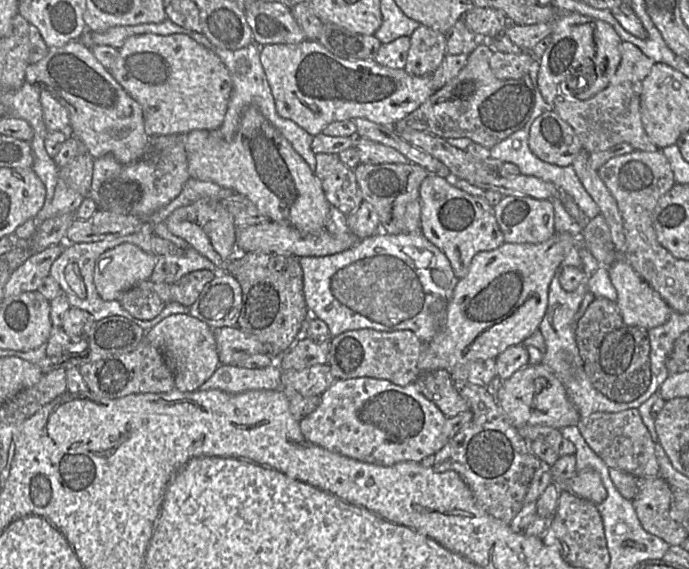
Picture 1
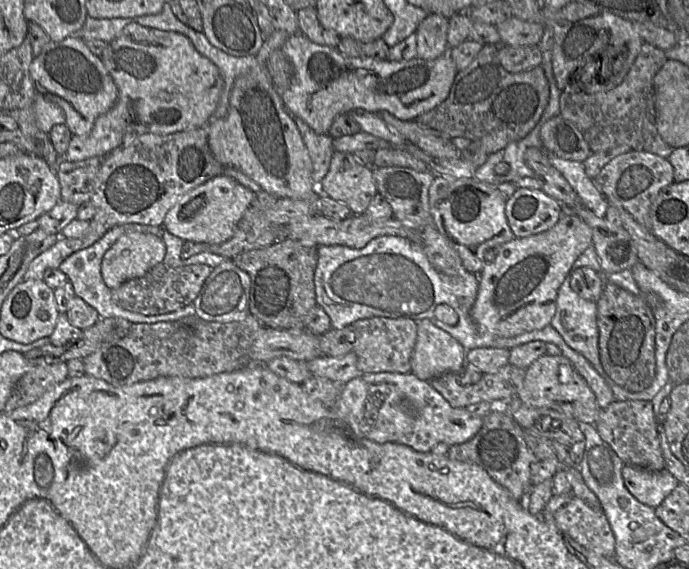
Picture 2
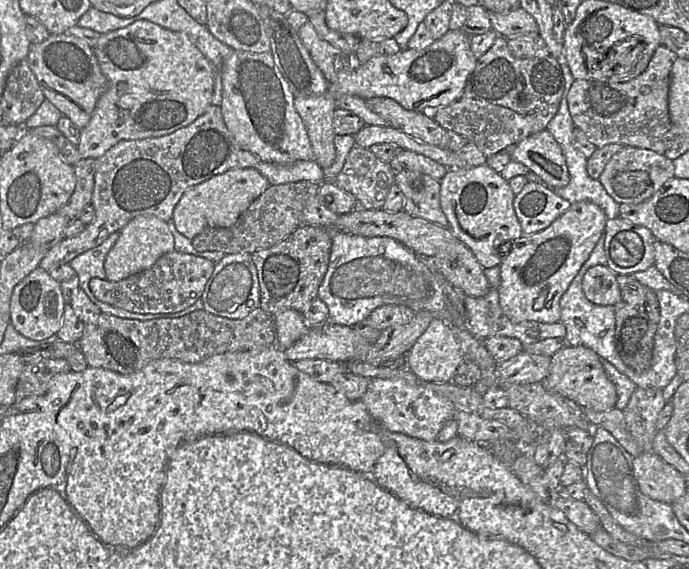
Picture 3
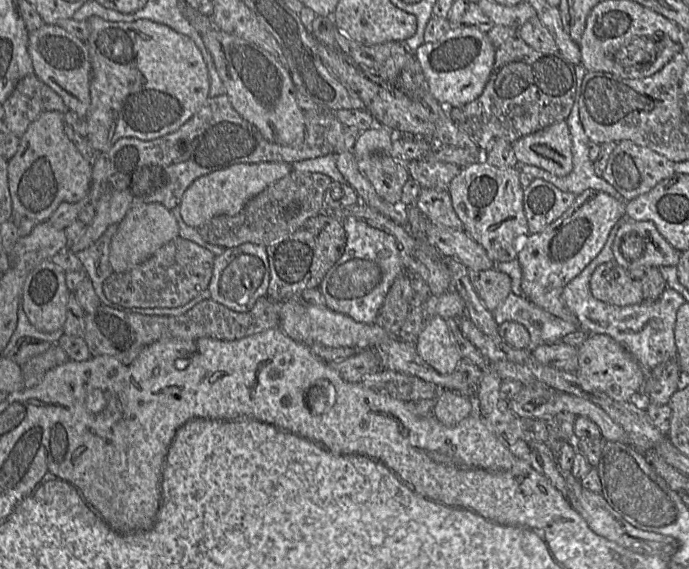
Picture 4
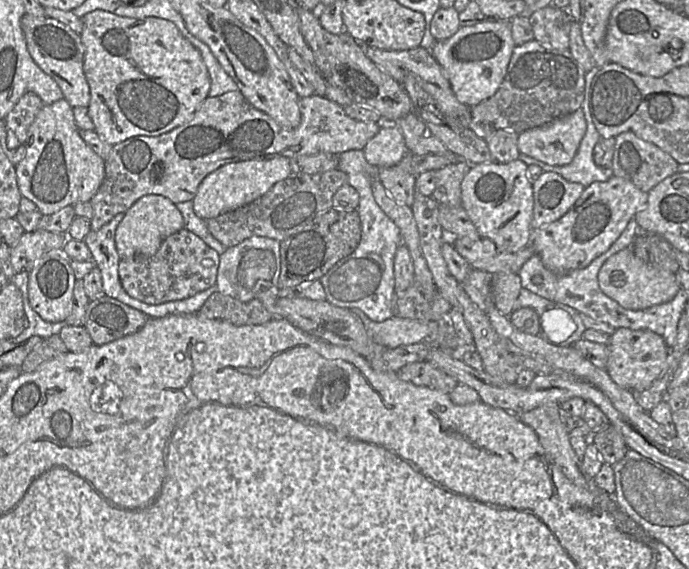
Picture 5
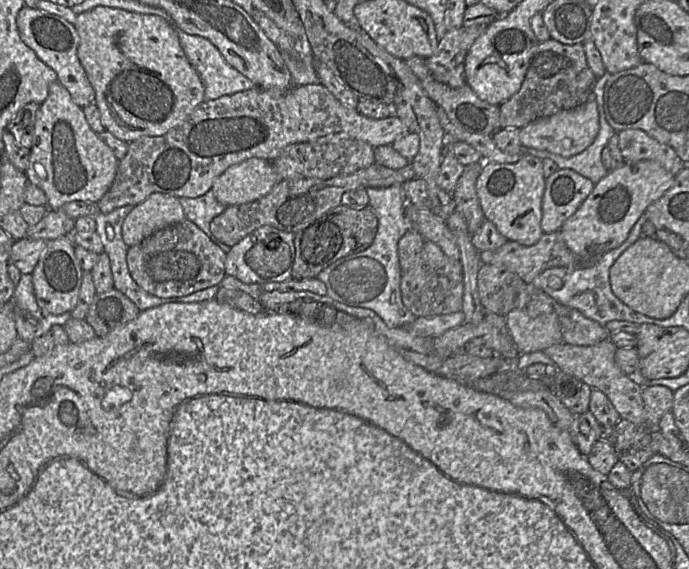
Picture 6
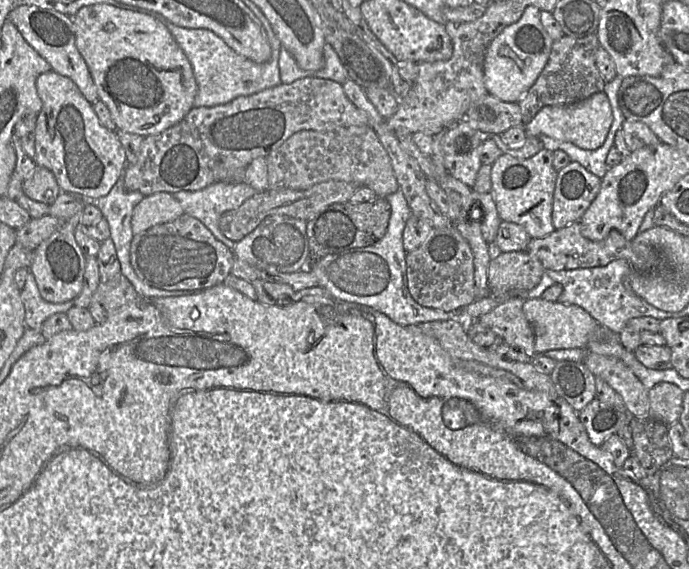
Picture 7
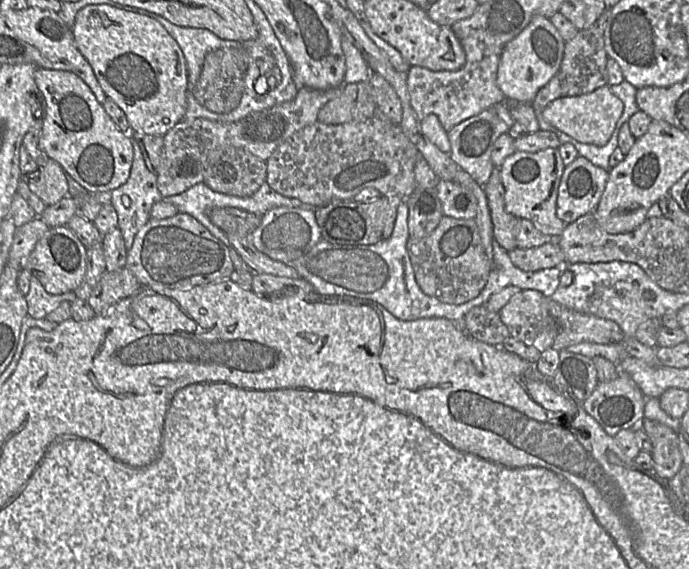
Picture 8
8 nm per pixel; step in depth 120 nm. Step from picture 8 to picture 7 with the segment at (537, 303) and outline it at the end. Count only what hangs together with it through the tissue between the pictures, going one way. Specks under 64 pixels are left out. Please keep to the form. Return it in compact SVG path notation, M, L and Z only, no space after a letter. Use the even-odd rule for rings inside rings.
M522 296L506 298L493 310L476 320L490 328L503 343L518 348L527 356L534 358L535 335L523 312L525 300Z

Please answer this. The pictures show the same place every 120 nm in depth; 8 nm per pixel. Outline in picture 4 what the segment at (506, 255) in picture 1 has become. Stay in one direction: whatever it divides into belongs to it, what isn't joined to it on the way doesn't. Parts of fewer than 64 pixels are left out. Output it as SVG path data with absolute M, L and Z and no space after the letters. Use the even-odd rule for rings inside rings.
M588 189L576 196L569 209L543 231L529 234L520 244L517 255L522 269L522 295L542 310L563 321L571 322L578 329L578 321L561 301L561 293L565 286L600 253L612 228L625 216L625 203L624 200L612 197L605 192Z

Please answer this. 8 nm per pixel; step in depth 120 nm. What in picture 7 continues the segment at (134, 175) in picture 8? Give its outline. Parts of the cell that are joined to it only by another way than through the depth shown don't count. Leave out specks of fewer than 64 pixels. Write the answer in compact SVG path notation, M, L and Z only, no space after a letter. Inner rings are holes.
M121 176L121 178L119 178L119 180L116 182L111 191L106 196L97 199L94 202L90 202L101 210L103 218L105 218L109 224L110 238L113 240L115 245L117 257L121 266L121 274L131 282L131 284L133 285L137 294L140 297L176 297L196 292L196 291L183 291L183 290L168 291L151 287L145 284L143 281L141 281L135 274L130 262L130 244L132 238L134 237L131 228L131 218L134 207L144 197L145 196L139 191L127 191L124 186L123 177Z

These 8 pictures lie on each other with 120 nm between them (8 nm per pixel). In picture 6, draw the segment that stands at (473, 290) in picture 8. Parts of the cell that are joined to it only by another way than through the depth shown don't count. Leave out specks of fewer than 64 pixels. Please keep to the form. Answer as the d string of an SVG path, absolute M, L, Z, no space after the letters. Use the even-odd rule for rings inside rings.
M425 240L413 266L401 277L401 298L404 306L416 317L452 314L461 311L463 295L461 261L449 258L438 245Z

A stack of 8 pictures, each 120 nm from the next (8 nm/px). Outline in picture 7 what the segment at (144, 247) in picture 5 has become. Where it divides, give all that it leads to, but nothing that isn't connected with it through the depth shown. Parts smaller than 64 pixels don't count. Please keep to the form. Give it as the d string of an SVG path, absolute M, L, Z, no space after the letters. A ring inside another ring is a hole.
M157 192L145 196L133 209L131 218L133 235L155 225L173 221L183 213L182 206L172 193Z

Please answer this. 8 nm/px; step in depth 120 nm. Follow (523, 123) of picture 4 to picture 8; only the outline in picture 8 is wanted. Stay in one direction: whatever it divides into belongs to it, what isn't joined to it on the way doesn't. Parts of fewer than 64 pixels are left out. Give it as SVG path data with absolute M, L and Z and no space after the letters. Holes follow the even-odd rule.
M605 10L596 22L588 29L581 30L577 35L566 42L561 67L557 74L536 94L531 105L539 120L542 110L551 102L563 97L573 97L588 94L608 85L607 60L605 50L604 31L609 11Z

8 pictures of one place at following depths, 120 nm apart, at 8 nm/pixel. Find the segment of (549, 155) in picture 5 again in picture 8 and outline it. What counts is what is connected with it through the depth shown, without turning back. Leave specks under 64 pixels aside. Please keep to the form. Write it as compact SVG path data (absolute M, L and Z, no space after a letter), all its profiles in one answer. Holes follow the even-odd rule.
M605 85L588 94L554 100L543 109L542 118L577 142L604 146L613 134L623 107L622 101L611 93L610 85Z

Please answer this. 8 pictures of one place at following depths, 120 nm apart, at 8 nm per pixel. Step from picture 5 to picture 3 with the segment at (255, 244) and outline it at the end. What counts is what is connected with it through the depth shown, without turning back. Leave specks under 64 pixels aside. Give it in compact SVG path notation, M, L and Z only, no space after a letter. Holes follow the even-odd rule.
M250 253L225 254L215 264L201 296L205 311L230 319L242 319L260 304L260 285Z

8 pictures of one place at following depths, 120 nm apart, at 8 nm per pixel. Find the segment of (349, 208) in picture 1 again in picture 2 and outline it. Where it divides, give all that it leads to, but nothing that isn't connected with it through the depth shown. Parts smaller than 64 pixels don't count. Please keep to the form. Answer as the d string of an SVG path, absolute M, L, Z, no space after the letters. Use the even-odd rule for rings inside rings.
M334 152L328 173L318 185L320 194L346 204L353 214L364 214L377 195L373 168L359 164L352 153Z

